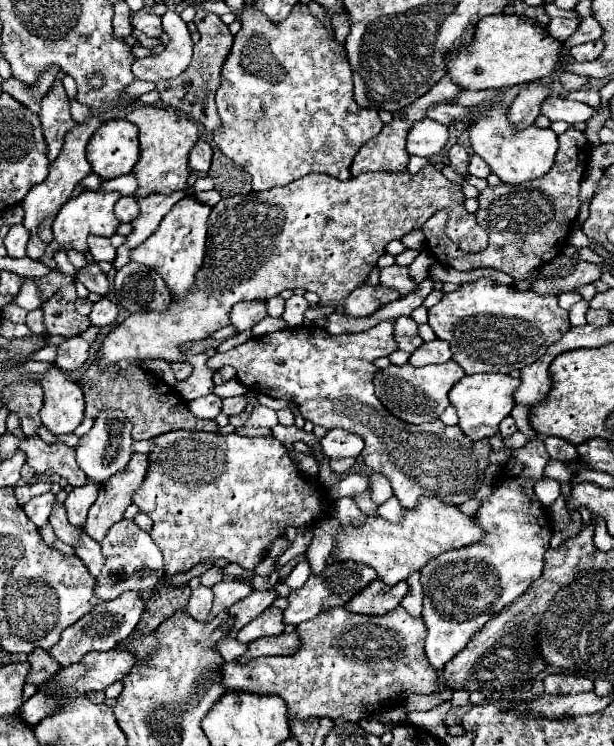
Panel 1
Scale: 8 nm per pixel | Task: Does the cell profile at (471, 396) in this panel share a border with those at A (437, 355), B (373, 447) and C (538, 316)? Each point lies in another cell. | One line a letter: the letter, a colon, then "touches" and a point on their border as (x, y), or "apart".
A: apart
B: touches (468, 436)
C: touches (488, 372)

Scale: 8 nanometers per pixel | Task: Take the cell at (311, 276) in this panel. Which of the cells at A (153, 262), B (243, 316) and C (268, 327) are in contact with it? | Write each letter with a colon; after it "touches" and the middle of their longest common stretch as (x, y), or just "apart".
A: touches (203, 259)
B: touches (242, 301)
C: apart

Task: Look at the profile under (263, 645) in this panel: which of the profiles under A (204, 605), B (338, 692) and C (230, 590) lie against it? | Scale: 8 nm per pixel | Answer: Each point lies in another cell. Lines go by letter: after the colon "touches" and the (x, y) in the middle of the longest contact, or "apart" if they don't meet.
A: apart
B: touches (276, 655)
C: apart

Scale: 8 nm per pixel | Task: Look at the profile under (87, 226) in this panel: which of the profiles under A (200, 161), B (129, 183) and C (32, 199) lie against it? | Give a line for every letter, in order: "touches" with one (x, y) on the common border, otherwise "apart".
A: apart
B: touches (111, 191)
C: touches (63, 203)

